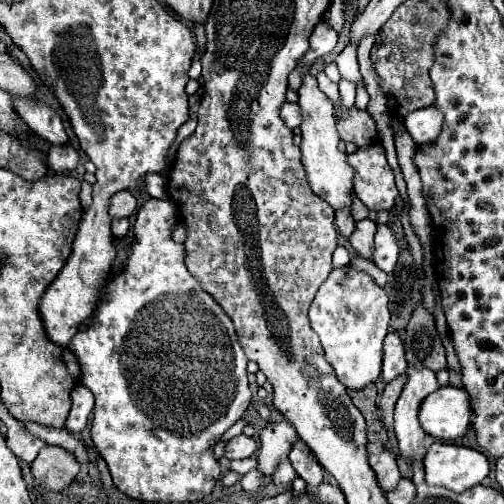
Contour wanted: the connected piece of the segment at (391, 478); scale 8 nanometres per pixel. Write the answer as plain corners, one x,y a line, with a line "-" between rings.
383,451
379,455
369,455
369,465
375,471
377,483
383,491
391,491
399,483
401,473
397,469
395,455
391,455
389,451

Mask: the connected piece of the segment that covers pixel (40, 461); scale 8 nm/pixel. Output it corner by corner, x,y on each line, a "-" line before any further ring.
47,445
39,451
35,461
31,463
31,473
43,489
63,491
75,481
79,473
79,463
65,449

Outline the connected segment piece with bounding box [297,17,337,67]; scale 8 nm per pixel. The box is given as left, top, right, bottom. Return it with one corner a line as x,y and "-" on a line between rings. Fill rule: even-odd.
323,17
323,19
315,25
313,35
311,35
309,41
311,41
311,47
309,47
309,51
299,59
297,67
301,67
301,65
311,65
315,59
327,55
327,53
337,45
337,31
331,29
331,23
329,23
327,17

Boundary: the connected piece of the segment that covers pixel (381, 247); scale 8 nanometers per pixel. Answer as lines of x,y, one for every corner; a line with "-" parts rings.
379,225
377,227
377,235
375,235
375,253
373,253
373,263
385,271
391,273
395,263
397,263
397,255
399,255
399,247
395,243
395,237
391,233
391,229
387,225

